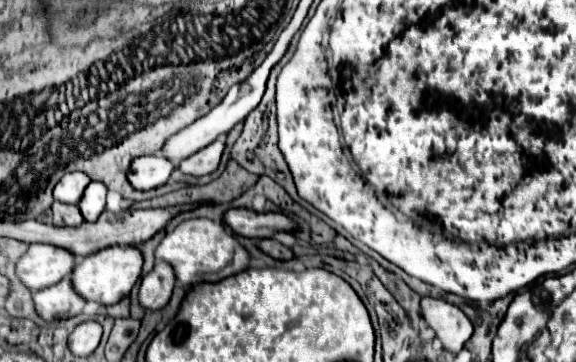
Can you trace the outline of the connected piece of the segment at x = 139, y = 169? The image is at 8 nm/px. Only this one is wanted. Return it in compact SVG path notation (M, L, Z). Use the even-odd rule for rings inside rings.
M158 154L142 156L142 158L134 158L134 164L130 164L128 182L136 190L152 190L162 186L172 172L174 172L174 164L168 158L162 158Z

